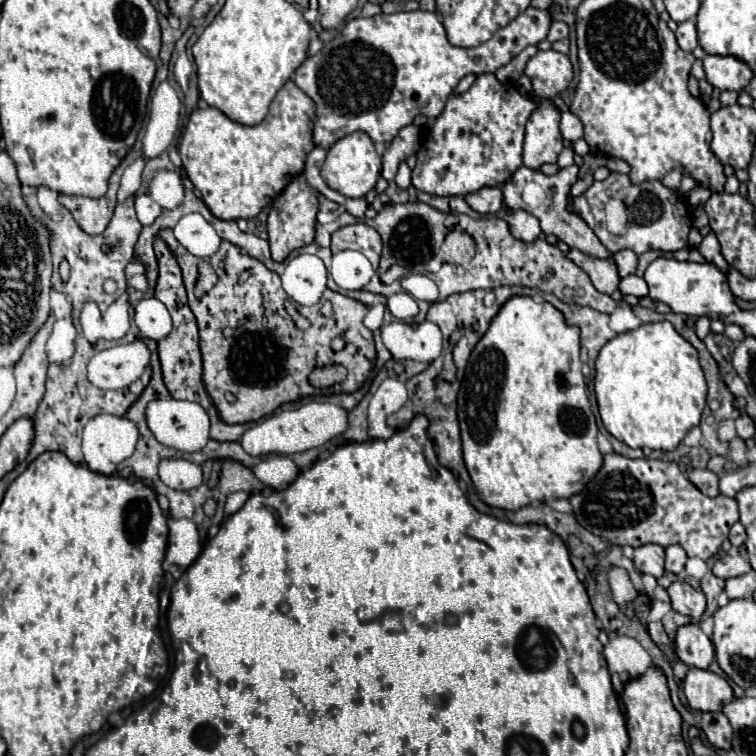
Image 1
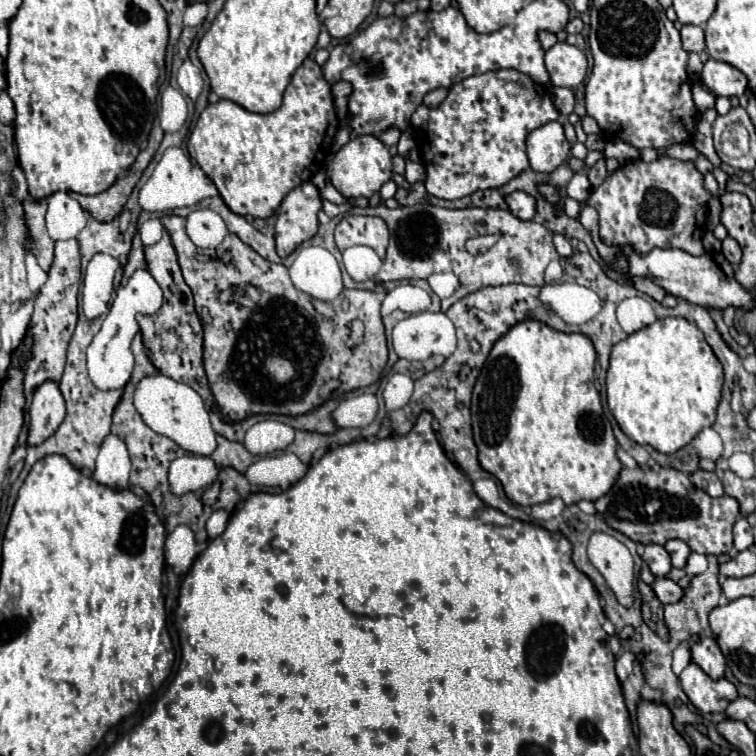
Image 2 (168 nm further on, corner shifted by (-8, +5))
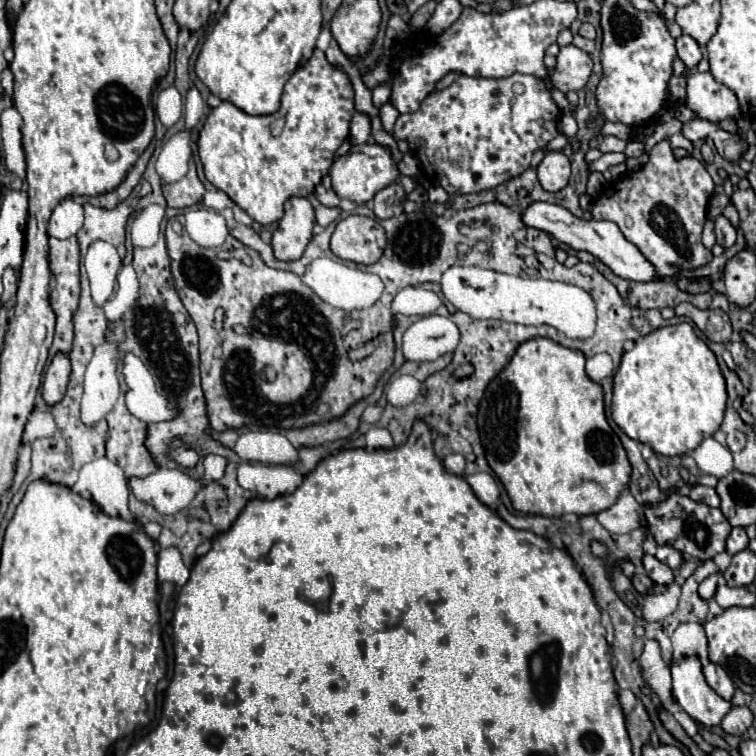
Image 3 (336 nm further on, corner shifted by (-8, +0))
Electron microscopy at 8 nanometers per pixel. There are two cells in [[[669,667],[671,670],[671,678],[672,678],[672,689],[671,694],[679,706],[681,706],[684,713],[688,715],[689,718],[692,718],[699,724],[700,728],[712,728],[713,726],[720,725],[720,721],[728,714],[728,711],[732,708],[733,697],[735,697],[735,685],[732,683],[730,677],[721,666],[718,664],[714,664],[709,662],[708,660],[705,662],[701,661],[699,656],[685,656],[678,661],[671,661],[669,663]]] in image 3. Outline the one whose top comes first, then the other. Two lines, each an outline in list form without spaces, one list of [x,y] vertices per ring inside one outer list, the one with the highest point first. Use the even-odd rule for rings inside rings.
[[[685,656],[678,661],[671,661],[669,667],[671,670],[672,689],[671,694],[684,713],[699,724],[700,728],[712,728],[720,725],[720,721],[728,714],[733,703],[727,702],[710,688],[703,674],[704,662],[699,656]]]
[[[707,660],[703,665],[703,674],[710,688],[712,688],[718,696],[724,698],[727,702],[733,700],[736,687],[734,683],[732,683],[731,678],[728,677],[727,672],[724,671],[721,666]]]

